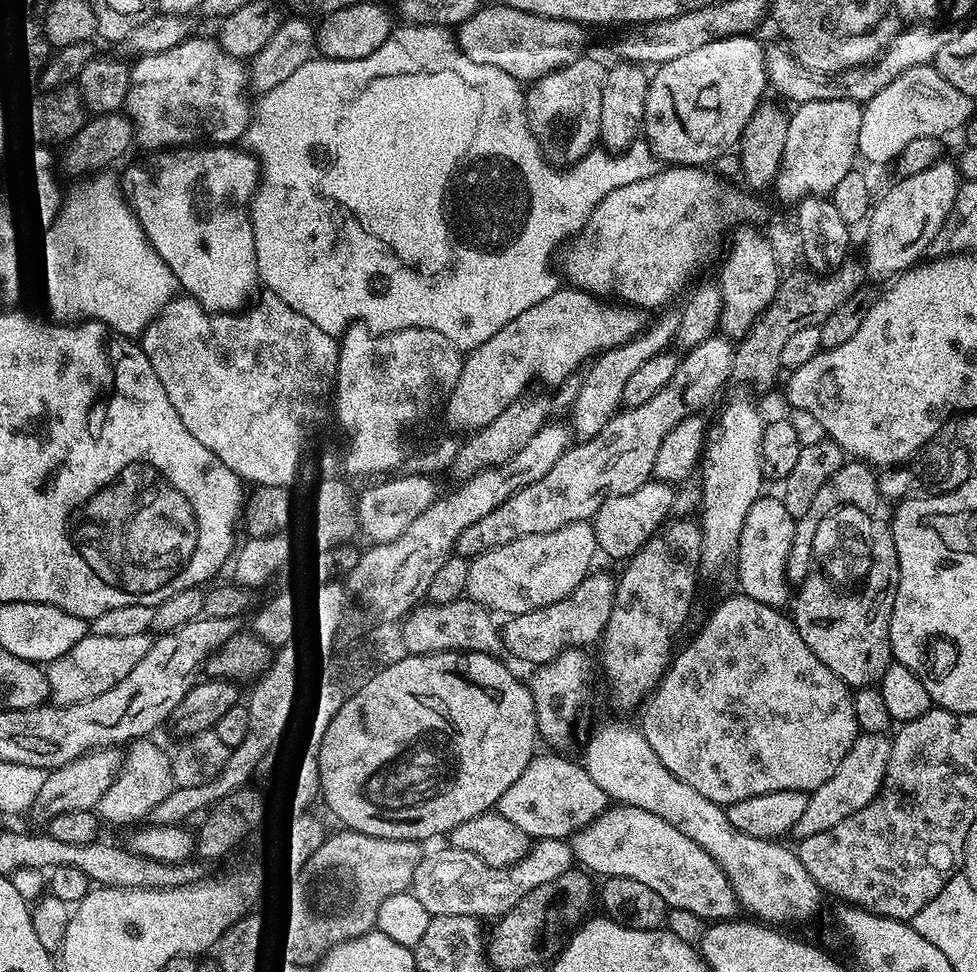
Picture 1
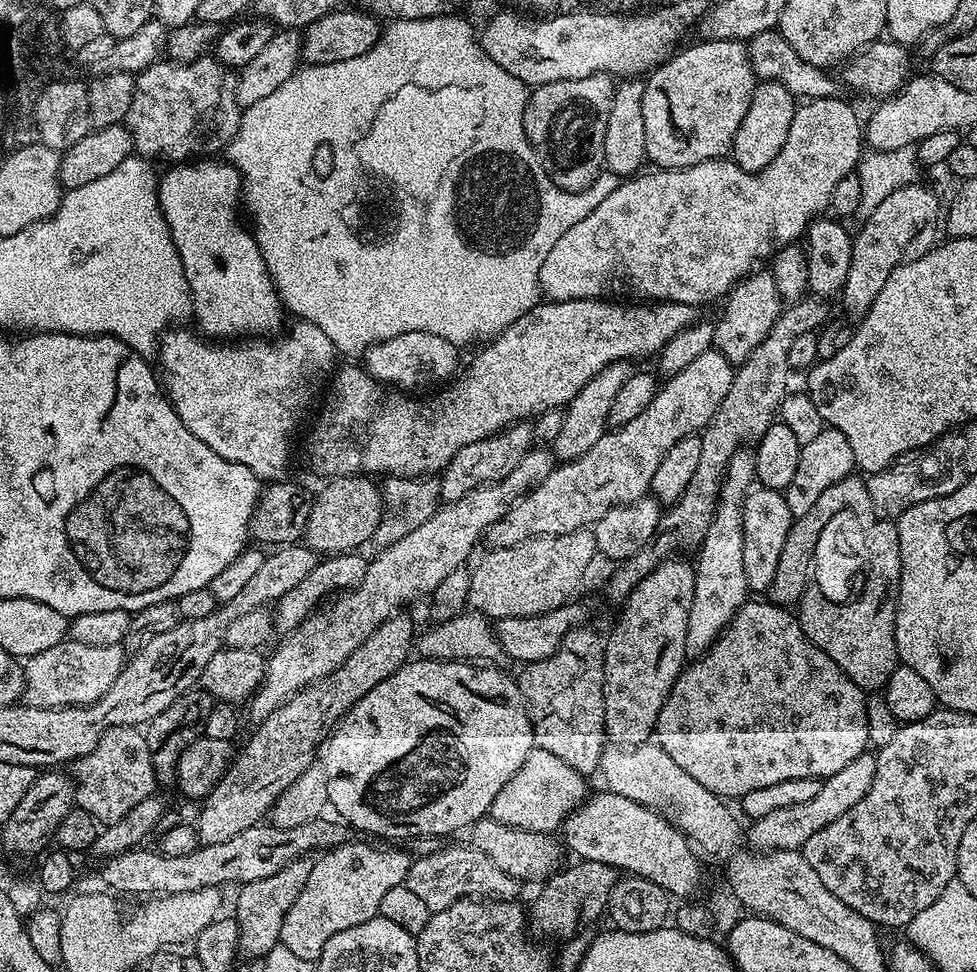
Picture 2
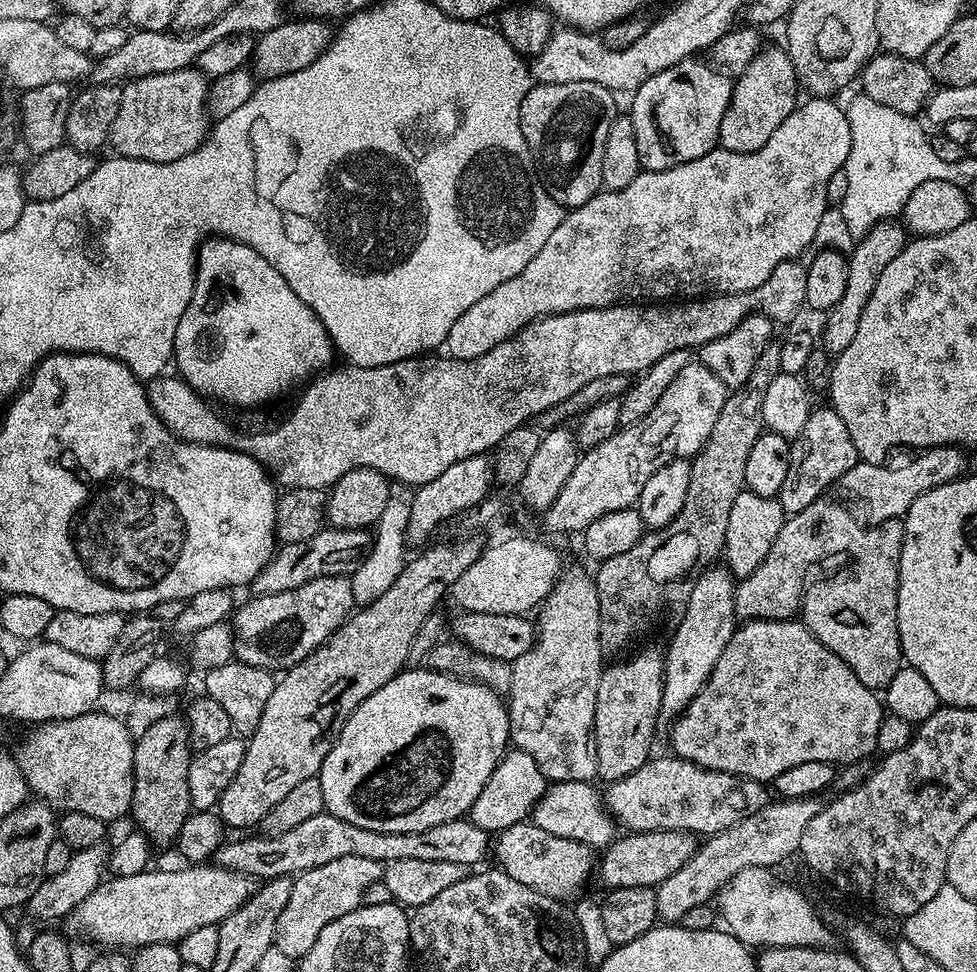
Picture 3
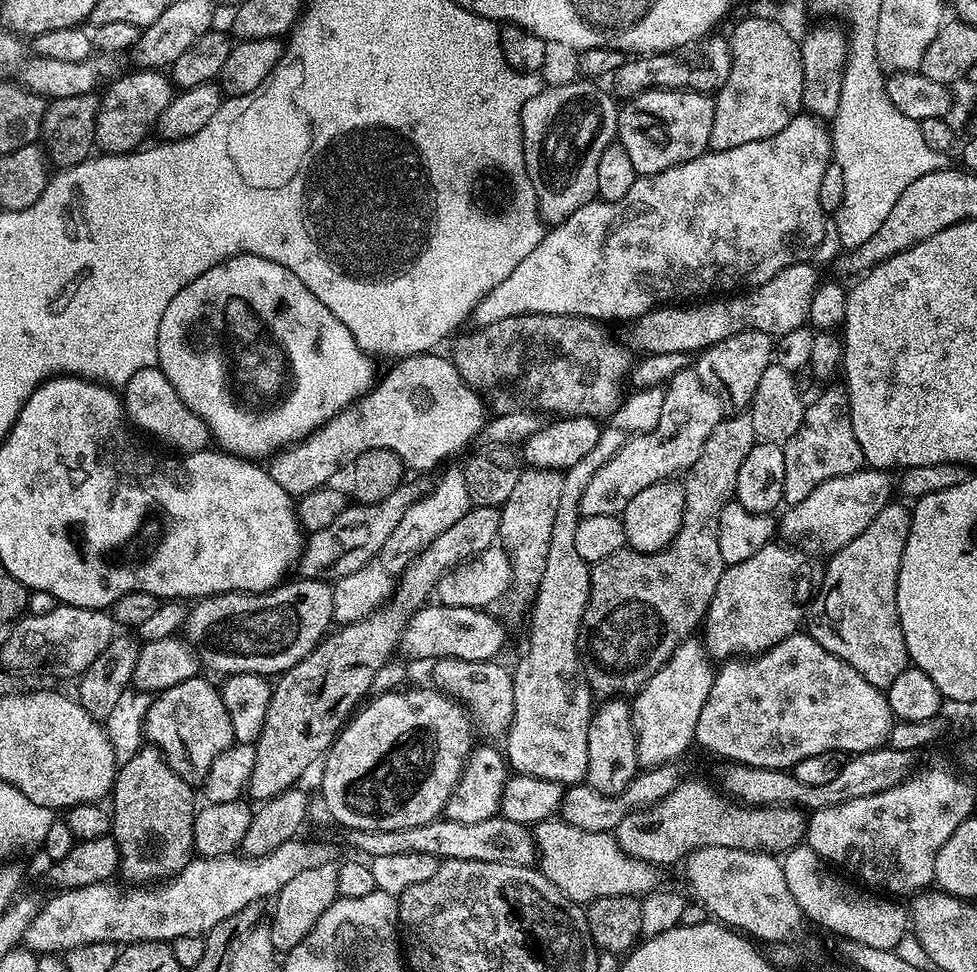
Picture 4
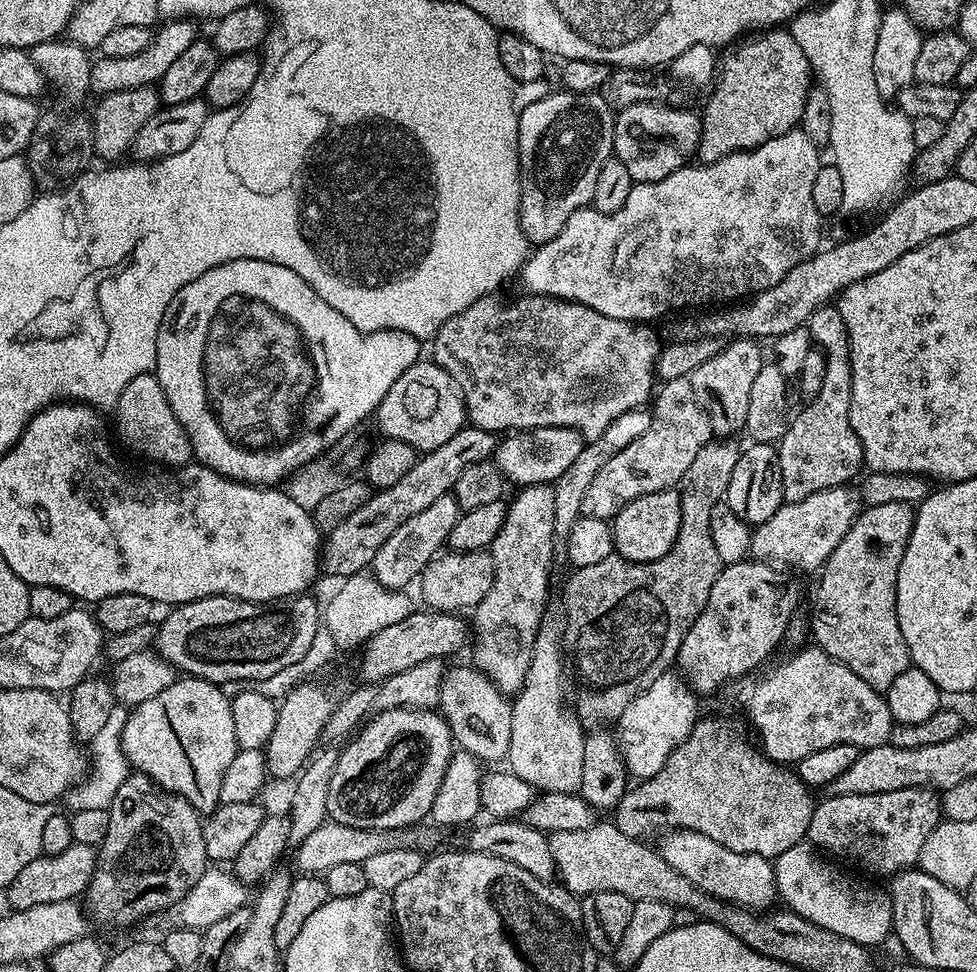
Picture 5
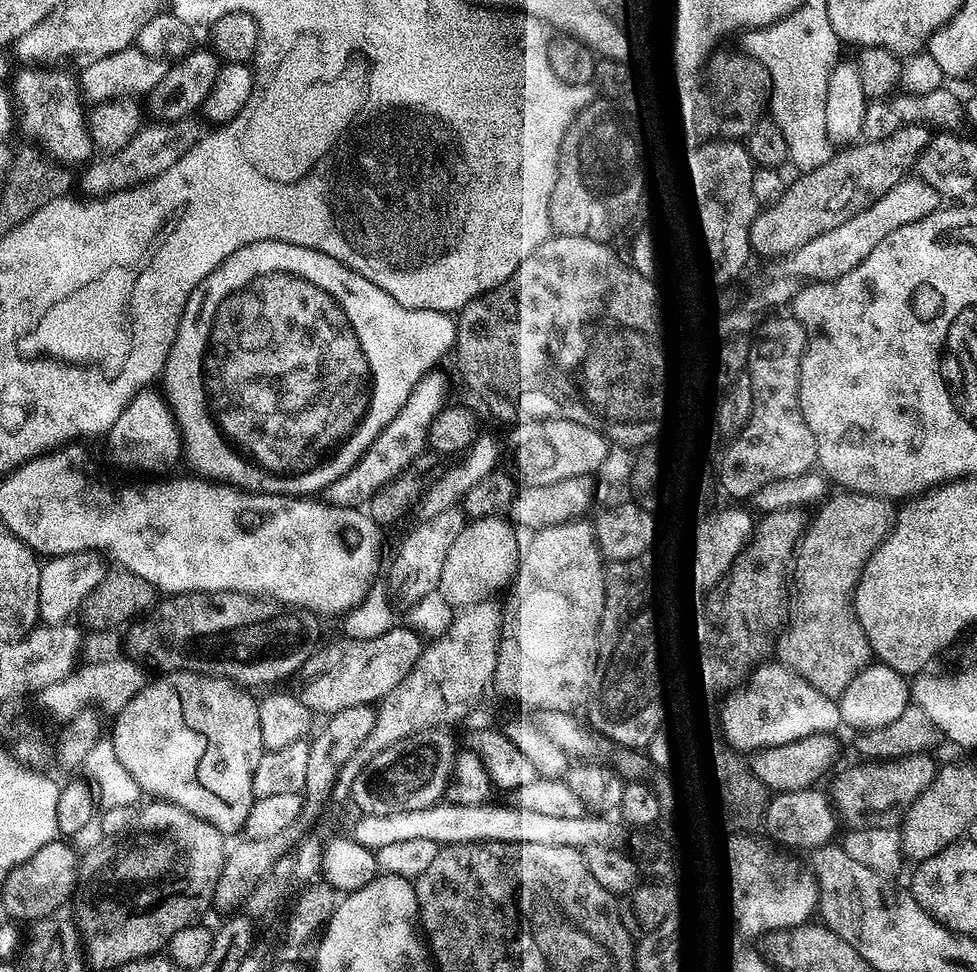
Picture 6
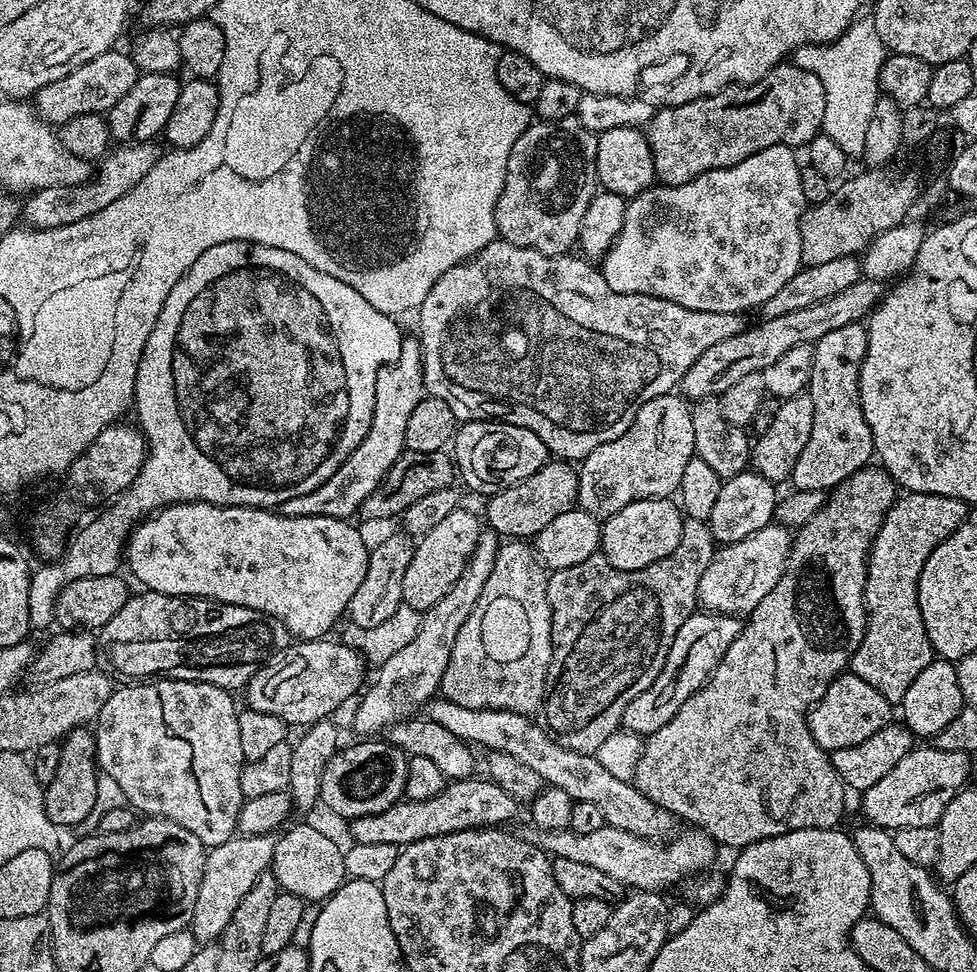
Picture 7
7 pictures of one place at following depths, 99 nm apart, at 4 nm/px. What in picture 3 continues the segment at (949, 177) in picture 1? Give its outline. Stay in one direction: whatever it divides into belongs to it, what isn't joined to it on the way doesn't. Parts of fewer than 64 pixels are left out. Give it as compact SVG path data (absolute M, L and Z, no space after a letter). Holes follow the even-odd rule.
M883 220L882 223L874 225L865 236L855 241L856 249L848 256L845 293L842 294L841 301L832 307L823 319L825 322L820 344L829 355L837 356L850 346L850 341L854 338L855 331L858 330L862 310L869 301L870 294L873 293L879 274L886 270L886 265L891 259L898 258L905 243L905 229L892 220Z

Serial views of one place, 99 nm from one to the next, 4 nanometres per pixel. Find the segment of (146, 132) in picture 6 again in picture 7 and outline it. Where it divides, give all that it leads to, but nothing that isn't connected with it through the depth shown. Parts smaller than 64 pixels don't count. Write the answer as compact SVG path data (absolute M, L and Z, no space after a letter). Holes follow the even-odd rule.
M156 142L120 144L99 161L94 174L86 182L74 186L46 186L31 193L27 197L28 201L25 199L22 204L23 223L30 228L70 226L70 222L82 222L82 218L90 218L90 214L106 210L110 202L118 202L122 194L134 190L134 186L138 186L138 182L142 182L142 178L146 178L146 174L154 170L162 155L162 149L158 145Z

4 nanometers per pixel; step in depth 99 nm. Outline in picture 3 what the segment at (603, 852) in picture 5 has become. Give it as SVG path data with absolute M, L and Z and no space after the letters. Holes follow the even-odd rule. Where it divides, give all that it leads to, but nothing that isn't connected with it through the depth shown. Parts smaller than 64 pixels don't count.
M531 822L515 824L499 832L494 840L494 856L495 852L496 860L500 863L497 864L499 871L526 886L530 886L530 890L538 890L538 894L546 894L561 902L571 901L571 896L576 896L583 890L584 883L591 876L593 879L594 869L598 864L594 849L589 844L583 844L574 838L558 838L558 834L546 834L546 830L542 830L538 825Z

